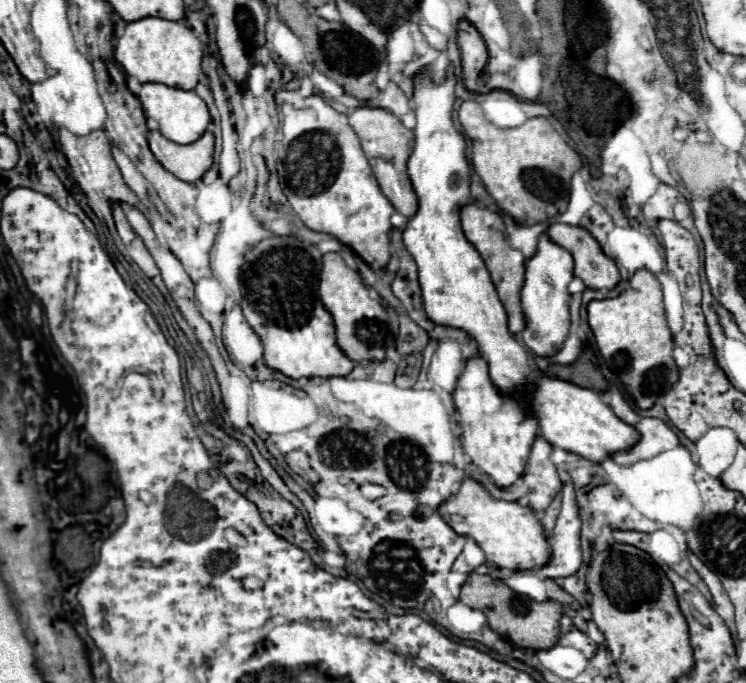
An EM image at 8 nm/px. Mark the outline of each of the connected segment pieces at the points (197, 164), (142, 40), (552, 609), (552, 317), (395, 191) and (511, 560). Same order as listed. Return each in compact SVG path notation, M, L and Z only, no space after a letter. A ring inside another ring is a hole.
M158 130L148 134L150 150L156 160L176 178L184 182L198 182L214 164L214 134L204 136L192 144L176 144L164 138Z
M142 18L126 26L124 36L114 48L116 62L124 68L128 76L134 76L138 82L160 82L180 90L194 90L198 76L202 74L202 46L194 32L184 20L172 22L164 18Z
M470 574L466 584L462 586L460 602L480 610L486 614L488 624L494 632L500 636L506 636L510 642L514 642L518 648L530 648L530 650L548 650L558 642L558 626L560 626L560 616L562 616L562 606L558 602L546 600L546 602L534 602L530 598L518 596L512 592L504 582L498 582L490 578L488 574ZM514 608L522 608L522 612L516 612ZM554 614L556 614L556 638L554 638Z
M540 234L538 250L526 260L526 282L521 290L521 304L526 316L526 328L522 331L523 342L536 356L552 356L560 350L570 328L568 312L568 284L572 282L572 254L562 246L556 246L548 234Z
M360 106L352 110L348 114L348 124L358 134L360 144L366 152L366 158L370 160L370 166L378 178L384 196L392 202L396 212L410 218L418 210L418 198L416 192L412 190L412 182L408 178L408 168L406 168L414 146L414 132L408 130L394 114L388 114L388 110L368 108L368 106Z
M466 478L460 490L438 506L438 514L460 536L472 538L484 550L490 564L508 570L532 570L548 562L548 542L542 524L528 506L494 500L474 478Z

